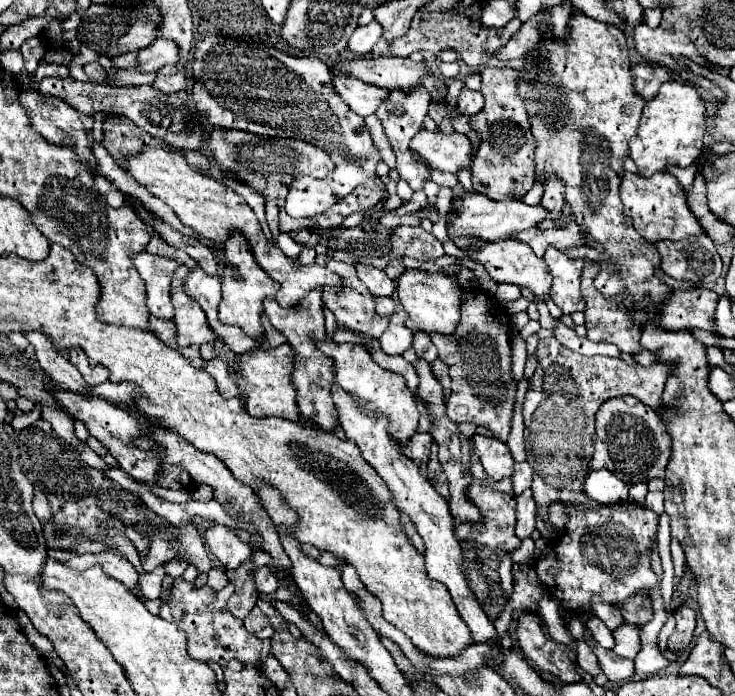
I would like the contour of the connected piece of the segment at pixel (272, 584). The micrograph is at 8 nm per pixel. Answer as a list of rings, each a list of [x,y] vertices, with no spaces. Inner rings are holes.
[[[266,566],[254,570],[254,582],[256,582],[256,590],[262,594],[272,594],[278,588],[276,576]]]

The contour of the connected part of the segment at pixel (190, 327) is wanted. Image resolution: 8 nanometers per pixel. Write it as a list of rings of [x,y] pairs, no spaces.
[[[178,266],[172,278],[172,304],[176,308],[176,328],[178,328],[178,344],[180,346],[200,346],[204,342],[214,342],[216,334],[210,330],[204,310],[200,310],[194,298],[184,294],[184,278],[188,274],[188,266]]]

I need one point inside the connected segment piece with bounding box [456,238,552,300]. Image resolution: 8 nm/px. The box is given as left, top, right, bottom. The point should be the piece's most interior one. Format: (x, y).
(510, 261)

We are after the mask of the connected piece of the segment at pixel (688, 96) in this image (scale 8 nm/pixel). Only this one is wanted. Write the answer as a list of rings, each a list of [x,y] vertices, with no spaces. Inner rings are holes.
[[[664,82],[658,94],[646,104],[636,136],[630,140],[630,158],[638,166],[638,174],[650,178],[654,172],[666,172],[666,166],[692,166],[700,154],[706,134],[706,106],[698,90],[682,82]]]

